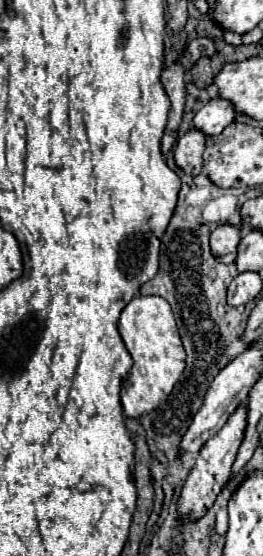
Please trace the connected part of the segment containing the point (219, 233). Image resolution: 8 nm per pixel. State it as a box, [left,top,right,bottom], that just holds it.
[211,224,241,264]

